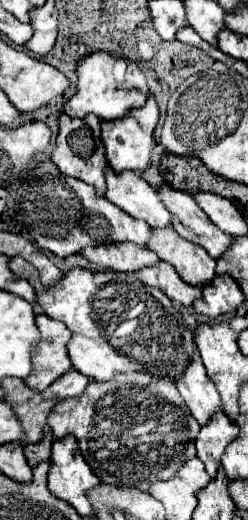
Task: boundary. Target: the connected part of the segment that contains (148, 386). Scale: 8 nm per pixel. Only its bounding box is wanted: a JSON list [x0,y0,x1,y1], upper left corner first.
[47,373,201,491]

